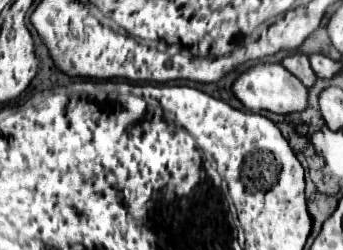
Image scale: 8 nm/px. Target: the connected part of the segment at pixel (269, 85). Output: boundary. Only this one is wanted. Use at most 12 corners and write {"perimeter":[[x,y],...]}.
{"perimeter":[[277,62],[241,72],[231,92],[251,112],[301,112],[307,88]]}

